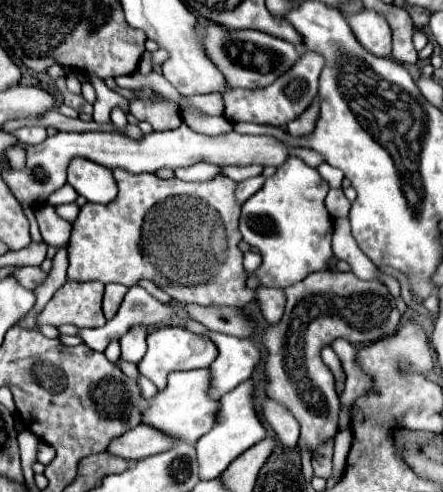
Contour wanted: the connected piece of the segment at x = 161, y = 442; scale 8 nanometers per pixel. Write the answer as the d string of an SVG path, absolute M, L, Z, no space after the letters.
M137 425L135 429L129 429L129 433L115 437L105 451L125 461L137 461L149 455L163 453L173 445L175 441L169 441L169 437L161 437L161 433L157 433L155 429L149 429L147 425Z

